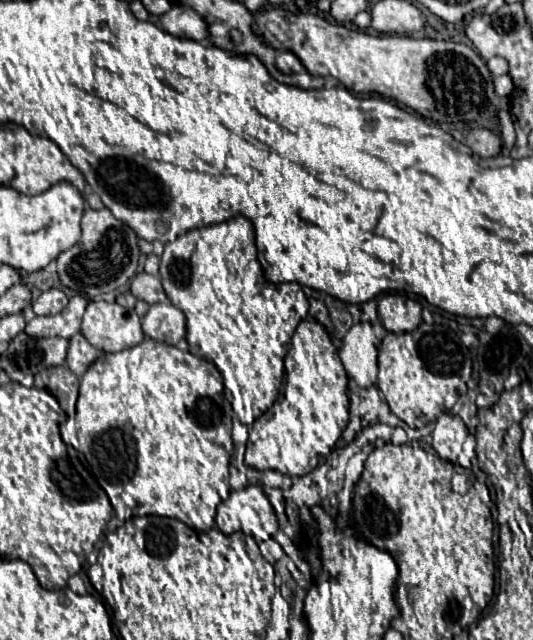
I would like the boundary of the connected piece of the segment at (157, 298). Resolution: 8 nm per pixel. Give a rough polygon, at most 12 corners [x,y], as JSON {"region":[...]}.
{"region":[[136,274],[130,286],[138,300],[168,302],[160,276]]}

